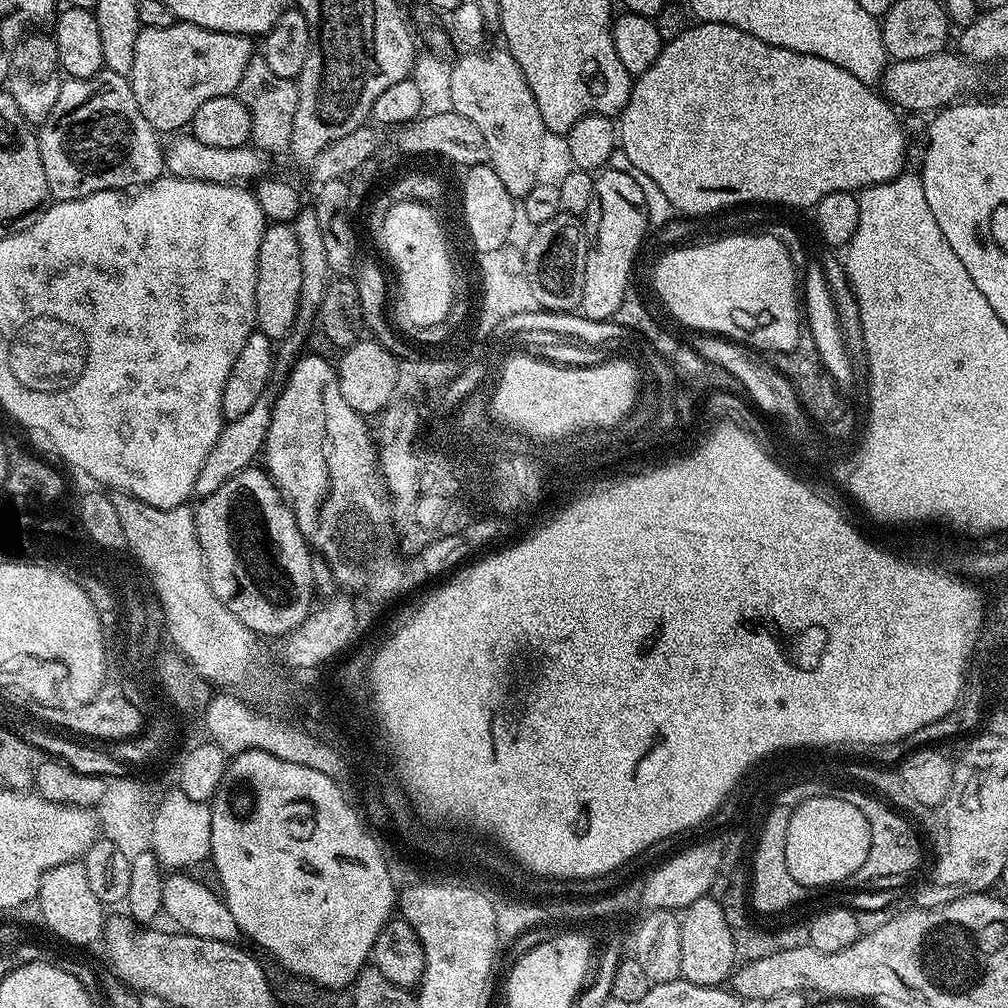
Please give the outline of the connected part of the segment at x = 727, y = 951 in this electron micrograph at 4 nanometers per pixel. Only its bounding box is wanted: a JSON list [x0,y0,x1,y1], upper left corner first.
[680,895,738,988]

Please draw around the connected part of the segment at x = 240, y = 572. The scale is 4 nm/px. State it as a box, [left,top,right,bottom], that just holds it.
[196,466,314,636]

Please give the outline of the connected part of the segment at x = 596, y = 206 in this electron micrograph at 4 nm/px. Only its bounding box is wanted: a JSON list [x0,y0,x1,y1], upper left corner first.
[579,166,650,320]

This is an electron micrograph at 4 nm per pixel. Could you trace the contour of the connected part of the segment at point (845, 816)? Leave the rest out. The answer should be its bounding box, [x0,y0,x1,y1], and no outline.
[786,798,871,889]

